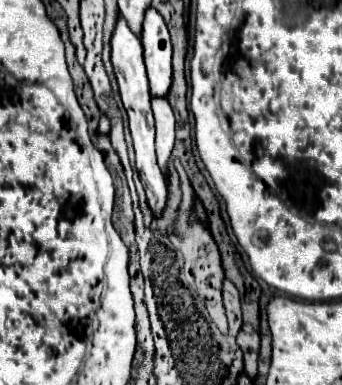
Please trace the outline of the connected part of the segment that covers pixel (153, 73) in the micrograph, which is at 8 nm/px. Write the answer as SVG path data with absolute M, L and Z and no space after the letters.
M152 7L144 19L142 47L150 91L154 97L164 99L172 87L172 43L162 15Z

